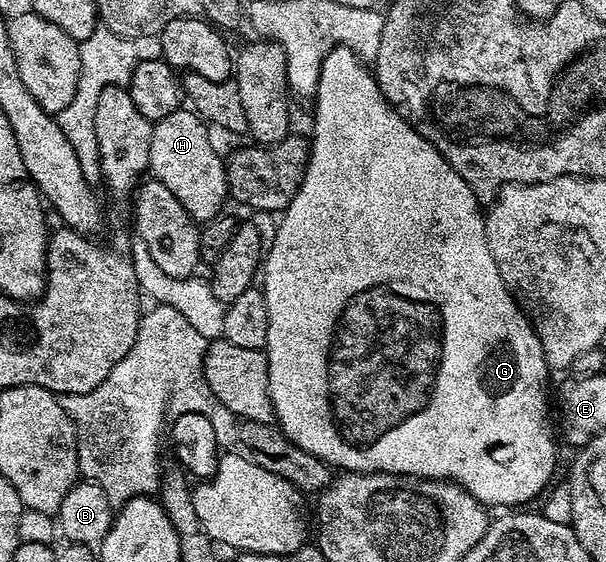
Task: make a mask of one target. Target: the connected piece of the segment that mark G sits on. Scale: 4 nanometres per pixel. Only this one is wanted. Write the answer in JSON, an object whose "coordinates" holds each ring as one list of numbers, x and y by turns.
{"coordinates":[[340,46,333,49,323,59,319,85,316,86,313,93,314,100,315,133,310,133,309,136,311,156,307,160,307,169,297,194,278,217,273,248,269,250,261,265,261,291,269,310,269,334,267,335,267,347,265,349,267,369,269,370,269,394,273,402,277,427,297,446,301,446,301,450,309,450,309,454,321,458,335,470,342,470,343,472,392,472,402,476,423,476,427,480,450,480,452,484,460,484,466,492,473,494,473,498,477,498,485,506,492,506,491,504,530,505,527,503,534,496,540,495,539,497,542,497,544,495,543,487,550,482,551,475,555,472,555,436,557,440,557,432,553,427,552,413,551,416,547,413,547,375,549,375,549,369,534,326,531,325,519,303,512,298,511,292,501,278,501,270,497,270,497,262,493,258,485,238,484,209,473,194,471,187,465,182,465,178,461,178,461,174,457,174,457,170,453,170,453,166,449,166,447,159,419,133,419,129,411,126,407,117,400,116,391,107,391,103,384,98,379,83,375,81,372,69,364,61,360,60,359,55,352,48]]}

